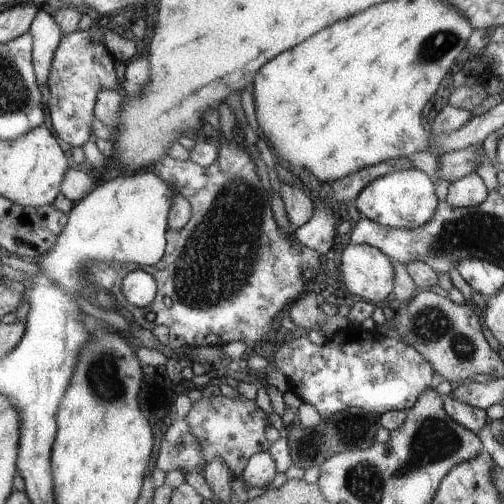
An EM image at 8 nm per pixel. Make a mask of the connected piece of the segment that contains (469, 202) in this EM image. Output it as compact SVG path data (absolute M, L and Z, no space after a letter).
M478 173L468 174L448 187L446 202L456 207L474 207L488 198L488 185Z

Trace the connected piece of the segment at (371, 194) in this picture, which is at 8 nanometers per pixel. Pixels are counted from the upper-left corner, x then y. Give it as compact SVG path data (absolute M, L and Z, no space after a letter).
M396 170L373 180L355 199L355 207L362 219L377 222L388 228L418 228L430 223L439 207L434 182L421 170Z

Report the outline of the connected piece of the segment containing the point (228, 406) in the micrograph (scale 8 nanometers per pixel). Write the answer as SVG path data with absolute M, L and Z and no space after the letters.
M225 396L200 399L192 404L186 420L202 448L204 466L200 473L204 472L204 468L210 464L210 460L214 456L220 456L232 476L238 476L244 470L251 456L266 452L271 445L265 436L266 430L272 426L270 414L265 413L254 399Z

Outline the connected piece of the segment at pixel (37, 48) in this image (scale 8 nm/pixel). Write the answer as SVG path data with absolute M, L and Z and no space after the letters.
M41 8L32 21L29 30L33 34L33 67L36 69L37 83L45 90L54 60L54 51L64 33L52 18L49 8Z

